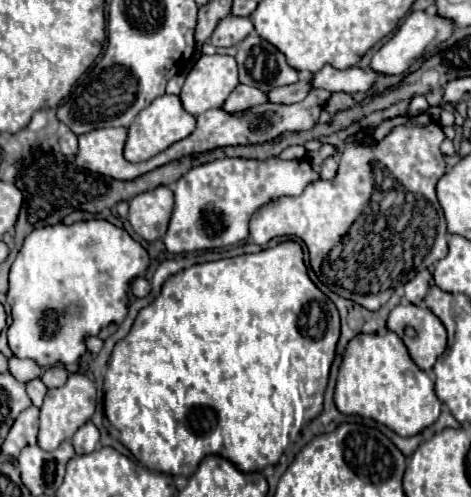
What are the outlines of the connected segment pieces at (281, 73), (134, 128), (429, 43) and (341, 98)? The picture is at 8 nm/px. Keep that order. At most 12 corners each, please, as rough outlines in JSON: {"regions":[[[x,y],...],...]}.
{"regions":[[[256,32],[238,44],[240,82],[264,92],[298,70]],[[158,96],[128,128],[124,158],[150,160],[186,138],[196,118]],[[414,10],[370,68],[402,74],[454,32],[454,22]],[[336,92],[326,102],[330,114],[352,108],[354,98],[346,92]]]}

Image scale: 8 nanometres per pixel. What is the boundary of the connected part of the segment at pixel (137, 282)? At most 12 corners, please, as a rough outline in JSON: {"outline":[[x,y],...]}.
{"outline":[[134,278],[132,294],[138,298],[148,296],[150,282]]}

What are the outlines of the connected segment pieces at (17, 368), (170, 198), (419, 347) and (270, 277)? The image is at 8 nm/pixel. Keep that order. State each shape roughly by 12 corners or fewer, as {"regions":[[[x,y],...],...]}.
{"regions":[[[10,358],[10,374],[30,382],[42,374],[34,360]],[[168,186],[130,200],[128,220],[152,242],[166,234],[174,208]],[[402,302],[388,330],[404,340],[424,372],[448,344],[446,328],[428,308]],[[294,240],[170,276],[104,374],[154,472],[278,464],[338,310]]]}

